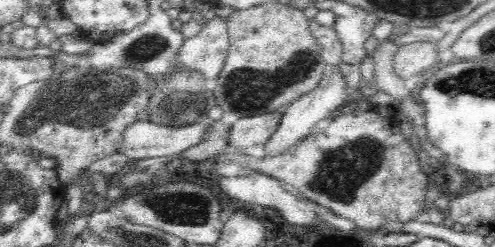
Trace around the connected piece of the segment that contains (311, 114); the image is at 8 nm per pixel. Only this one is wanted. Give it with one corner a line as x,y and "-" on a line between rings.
327,65
324,68
320,83
310,93
294,101
281,112
280,121
276,125
276,131
270,135
270,139
264,145
264,155
266,157
281,154
283,151
292,149
301,141
304,141
310,134
312,128
318,121
322,121
324,117
331,116
332,111
338,109
347,101
344,95
344,87
346,82
338,70
338,66

